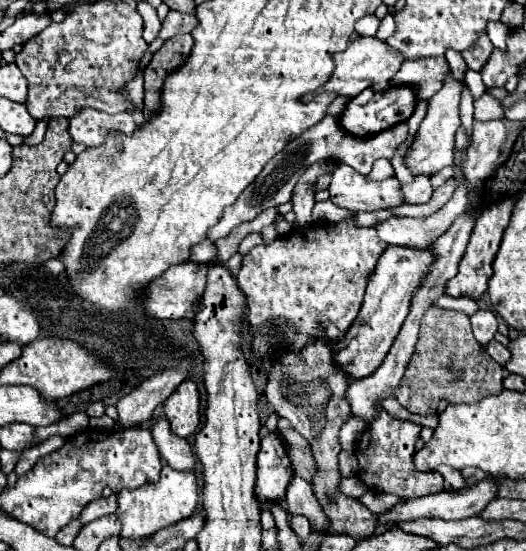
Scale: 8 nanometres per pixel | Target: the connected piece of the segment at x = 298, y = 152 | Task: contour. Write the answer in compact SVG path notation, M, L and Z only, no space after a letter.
M326 116L322 122L318 122L316 126L308 128L306 132L302 132L300 136L296 136L294 140L290 140L282 152L278 152L266 166L264 170L258 174L258 178L254 180L254 184L250 184L234 204L230 204L228 208L224 208L224 214L220 218L220 222L210 228L208 238L212 242L216 242L218 238L224 238L230 234L230 230L242 222L254 220L262 210L272 208L272 206L280 206L284 202L290 200L294 186L298 184L298 180L302 178L302 174L306 172L308 166L312 166L314 162L324 162L324 160L332 160L338 164L348 164L354 170L366 174L372 170L374 162L378 158L388 158L392 160L396 150L408 140L408 124L394 124L394 128L386 128L386 132L378 132L378 136L368 136L366 140L354 140L354 136L350 136L348 132L342 132L342 128L338 128L338 116Z

